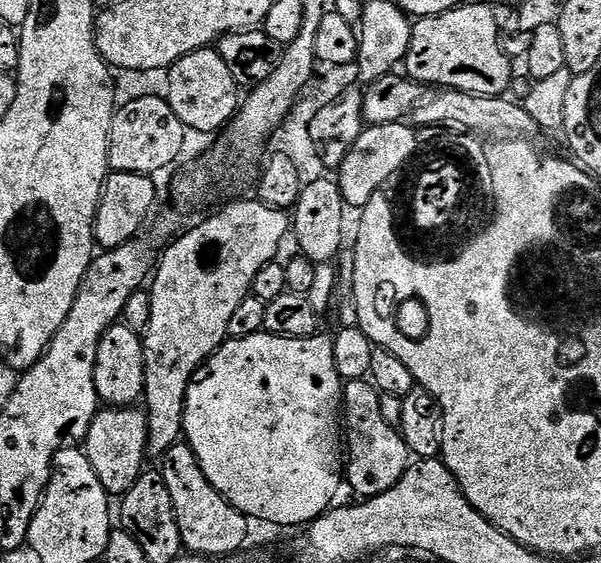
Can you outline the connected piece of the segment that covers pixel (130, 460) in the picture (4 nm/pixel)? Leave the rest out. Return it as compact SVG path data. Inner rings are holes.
M100 408L90 424L90 432L82 443L102 488L109 496L123 496L140 478L146 469L144 458L148 453L148 416L140 408Z

